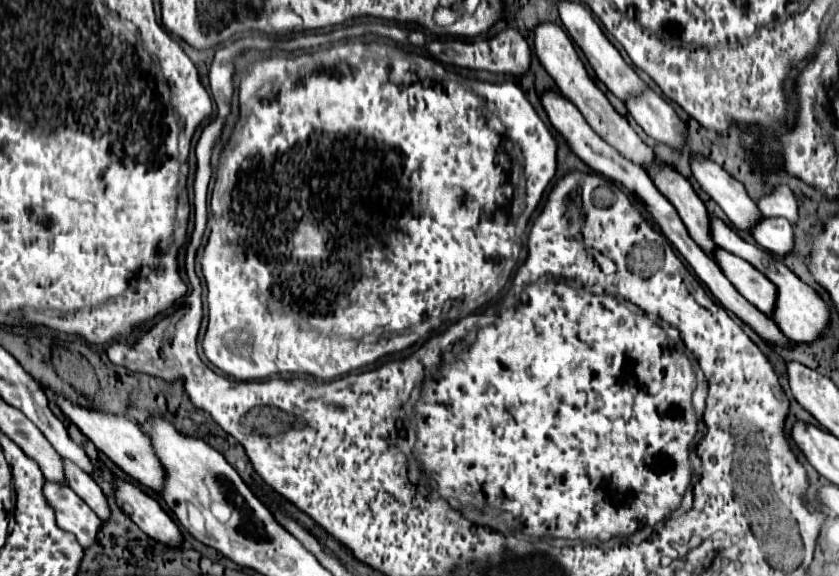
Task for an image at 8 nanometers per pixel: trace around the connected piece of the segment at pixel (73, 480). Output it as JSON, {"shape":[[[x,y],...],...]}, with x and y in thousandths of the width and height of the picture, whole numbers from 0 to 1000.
{"shape":[[[77,797],[77,825],[80,825],[85,849],[116,891],[116,898],[120,905],[128,901],[128,894],[132,894],[132,884],[128,880],[128,866],[125,866],[120,845],[82,797]]]}

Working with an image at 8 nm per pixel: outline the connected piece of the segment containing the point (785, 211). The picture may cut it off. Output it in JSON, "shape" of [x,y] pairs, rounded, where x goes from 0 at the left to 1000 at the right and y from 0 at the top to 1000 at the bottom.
{"shape":[[[928,321],[924,332],[912,339],[909,345],[905,345],[902,356],[912,377],[933,377],[933,380],[940,380],[940,387],[945,387],[945,391],[952,380],[950,349],[938,321]]]}

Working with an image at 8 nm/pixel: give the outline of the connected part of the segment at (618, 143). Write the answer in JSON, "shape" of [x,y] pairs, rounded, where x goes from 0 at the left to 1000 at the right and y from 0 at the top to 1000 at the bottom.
{"shape":[[[647,40],[638,50],[638,92],[642,99],[642,106],[647,109],[647,116],[652,120],[652,127],[662,137],[664,151],[669,155],[669,161],[685,179],[685,186],[692,193],[692,200],[700,207],[700,214],[723,245],[728,248],[728,255],[733,255],[745,276],[752,276],[752,283],[762,286],[762,290],[774,290],[778,283],[785,283],[783,269],[778,266],[778,259],[764,245],[764,238],[757,231],[757,224],[750,217],[750,210],[738,200],[733,193],[733,186],[726,179],[726,172],[721,168],[721,161],[709,148],[709,141],[702,134],[695,106],[690,102],[683,71],[678,68],[678,61],[664,47],[662,40]]]}

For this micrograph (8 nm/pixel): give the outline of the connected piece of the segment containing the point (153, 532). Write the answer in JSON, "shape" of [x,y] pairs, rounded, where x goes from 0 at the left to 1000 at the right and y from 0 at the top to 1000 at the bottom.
{"shape":[[[137,832],[137,863],[147,891],[156,898],[156,905],[166,911],[168,922],[173,922],[180,936],[199,950],[216,953],[218,929],[211,908],[192,884],[192,877],[182,863],[173,859],[166,845],[144,832]]]}

